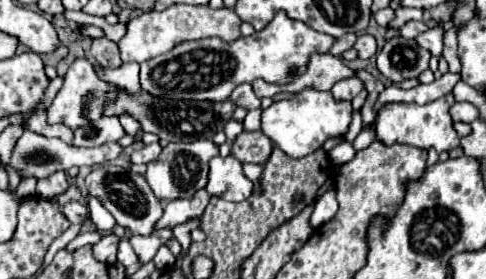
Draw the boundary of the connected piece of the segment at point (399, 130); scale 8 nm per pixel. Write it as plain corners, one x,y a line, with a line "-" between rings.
447,94
435,102
427,102
423,106
419,104
403,104
403,102
391,102
385,104
379,114
377,114
377,124
375,124
375,134
377,140
383,142
385,146
391,144
411,144
423,150
435,148
437,152
443,150
453,150
459,146
461,138
457,136
455,128
453,128
453,120
449,116
449,108
455,104
453,94

